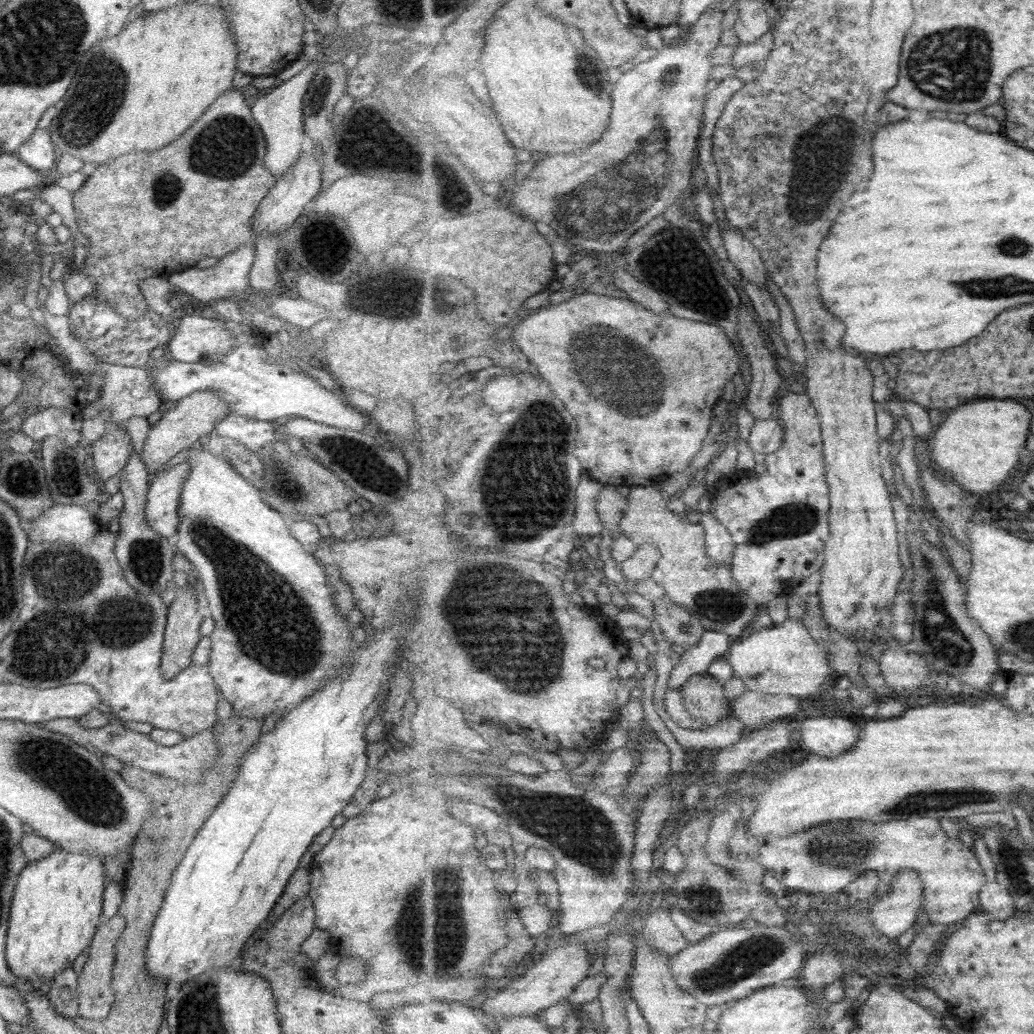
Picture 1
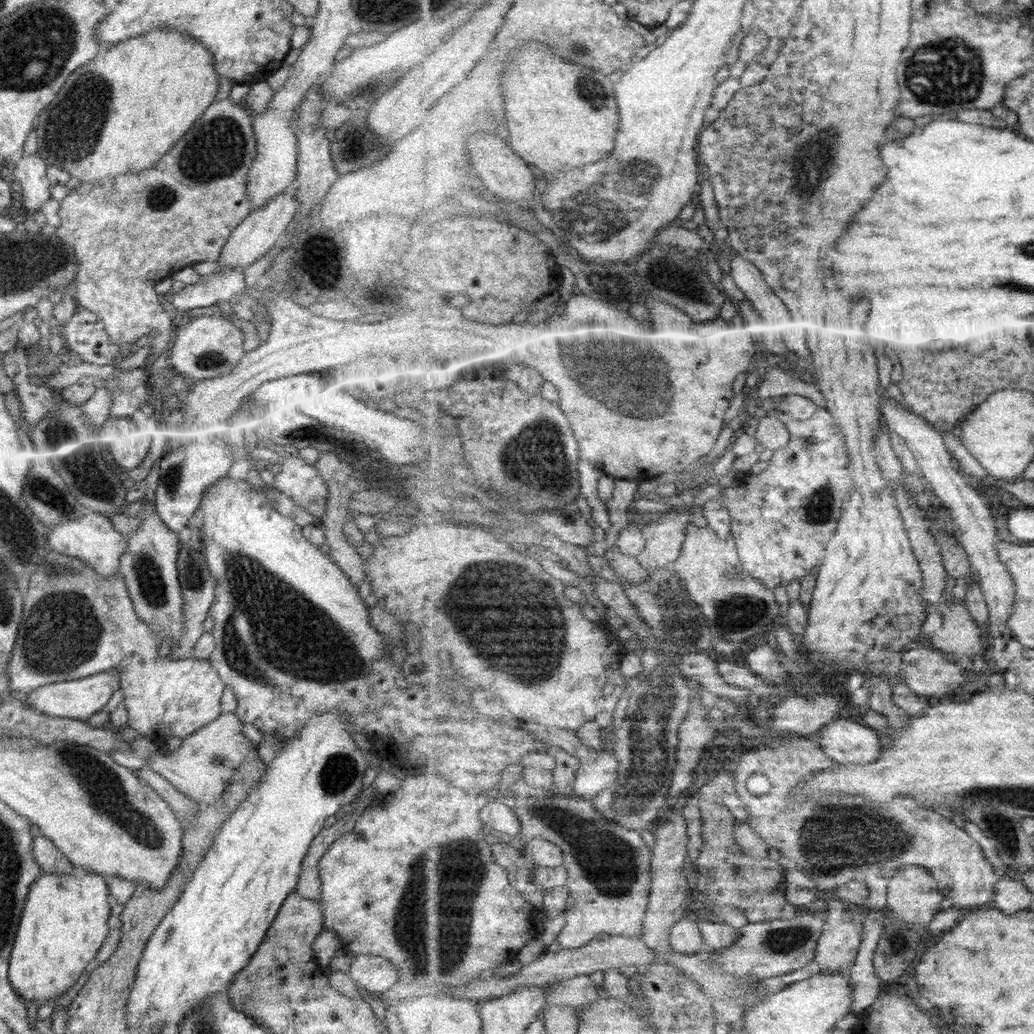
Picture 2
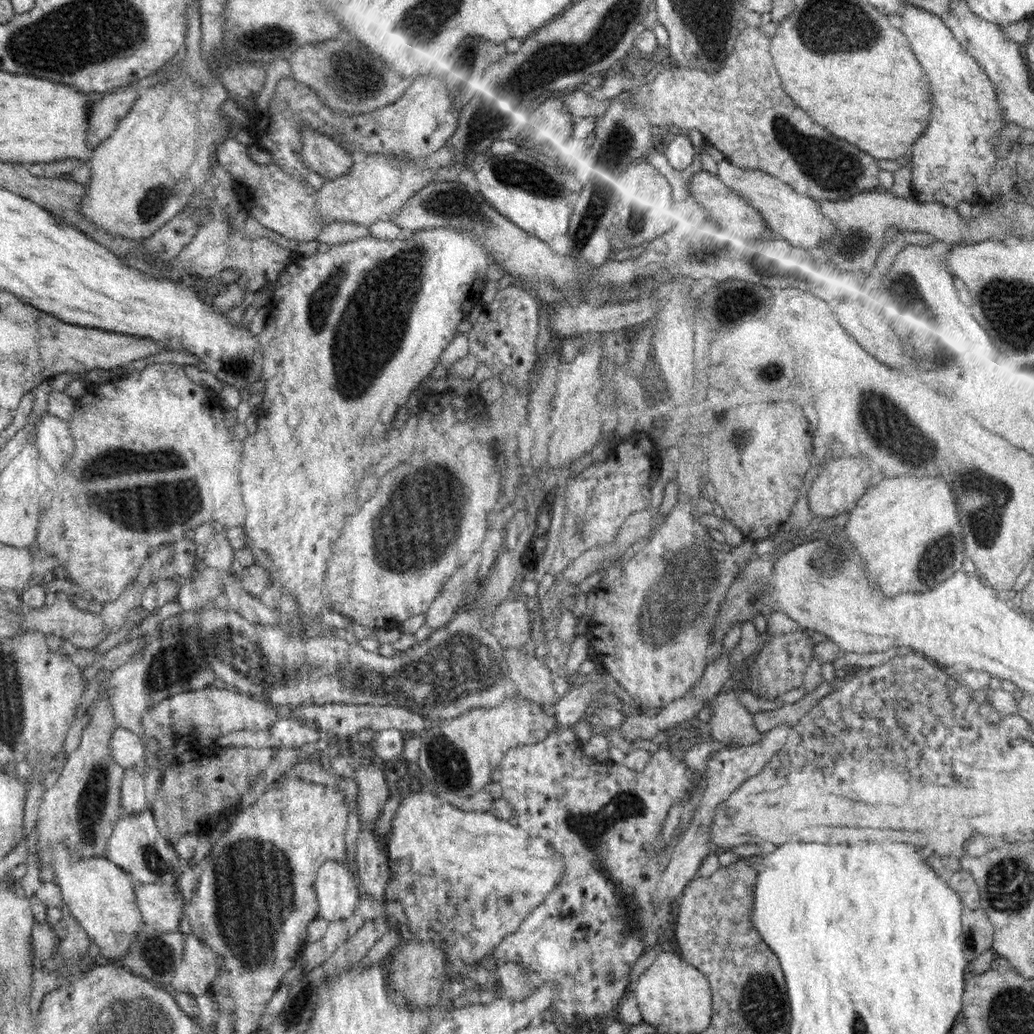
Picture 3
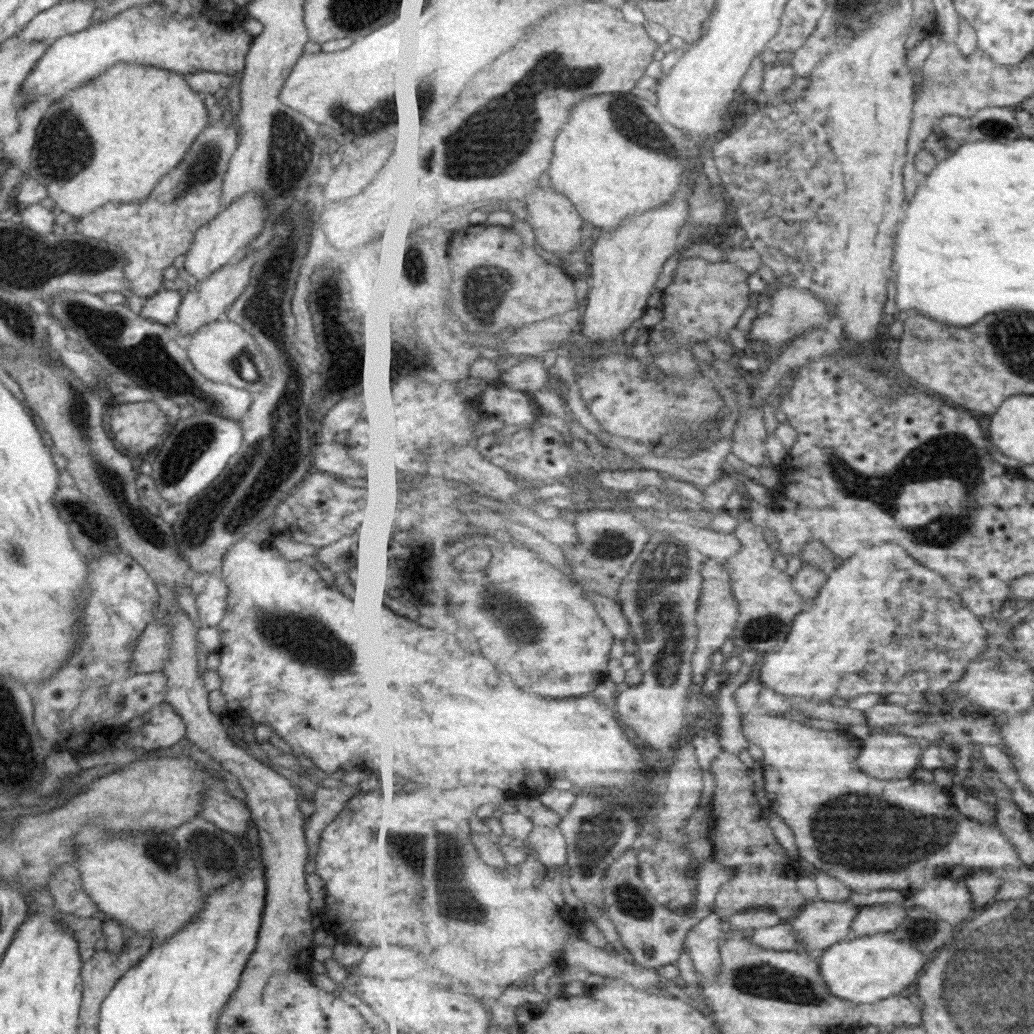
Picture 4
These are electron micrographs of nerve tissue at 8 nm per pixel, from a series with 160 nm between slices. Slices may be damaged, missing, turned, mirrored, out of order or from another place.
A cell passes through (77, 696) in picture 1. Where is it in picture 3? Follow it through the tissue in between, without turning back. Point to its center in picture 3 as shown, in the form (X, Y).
(325, 157)

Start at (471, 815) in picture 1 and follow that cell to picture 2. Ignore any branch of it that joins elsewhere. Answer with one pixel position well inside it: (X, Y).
(499, 817)

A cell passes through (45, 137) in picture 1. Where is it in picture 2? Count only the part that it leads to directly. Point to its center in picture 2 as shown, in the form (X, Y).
(30, 170)

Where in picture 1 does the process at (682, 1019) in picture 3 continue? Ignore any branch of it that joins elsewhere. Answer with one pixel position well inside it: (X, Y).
(978, 445)

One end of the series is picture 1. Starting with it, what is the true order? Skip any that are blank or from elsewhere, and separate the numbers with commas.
1, 2, 3, 4

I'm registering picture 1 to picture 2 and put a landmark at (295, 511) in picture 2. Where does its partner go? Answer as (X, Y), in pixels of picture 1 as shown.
(291, 511)

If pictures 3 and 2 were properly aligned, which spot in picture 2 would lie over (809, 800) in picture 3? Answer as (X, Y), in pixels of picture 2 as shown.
(829, 268)

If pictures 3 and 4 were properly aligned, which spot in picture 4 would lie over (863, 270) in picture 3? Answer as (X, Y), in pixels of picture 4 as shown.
(313, 138)

